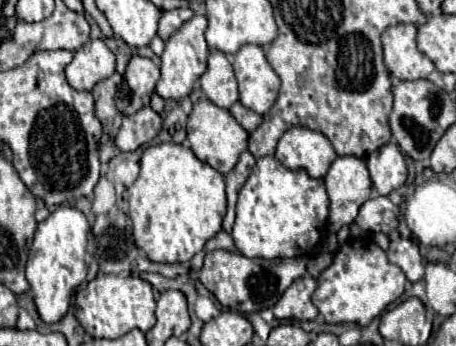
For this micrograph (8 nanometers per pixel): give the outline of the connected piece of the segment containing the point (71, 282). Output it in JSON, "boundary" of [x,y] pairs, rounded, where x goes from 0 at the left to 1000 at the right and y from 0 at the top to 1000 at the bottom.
{"boundary":[[[127,598],[101,639],[83,645],[75,697],[66,708],[57,806],[75,847],[75,876],[96,934],[127,934],[154,887],[154,864],[167,829],[189,806],[189,685],[197,650],[180,610],[162,598]]]}

